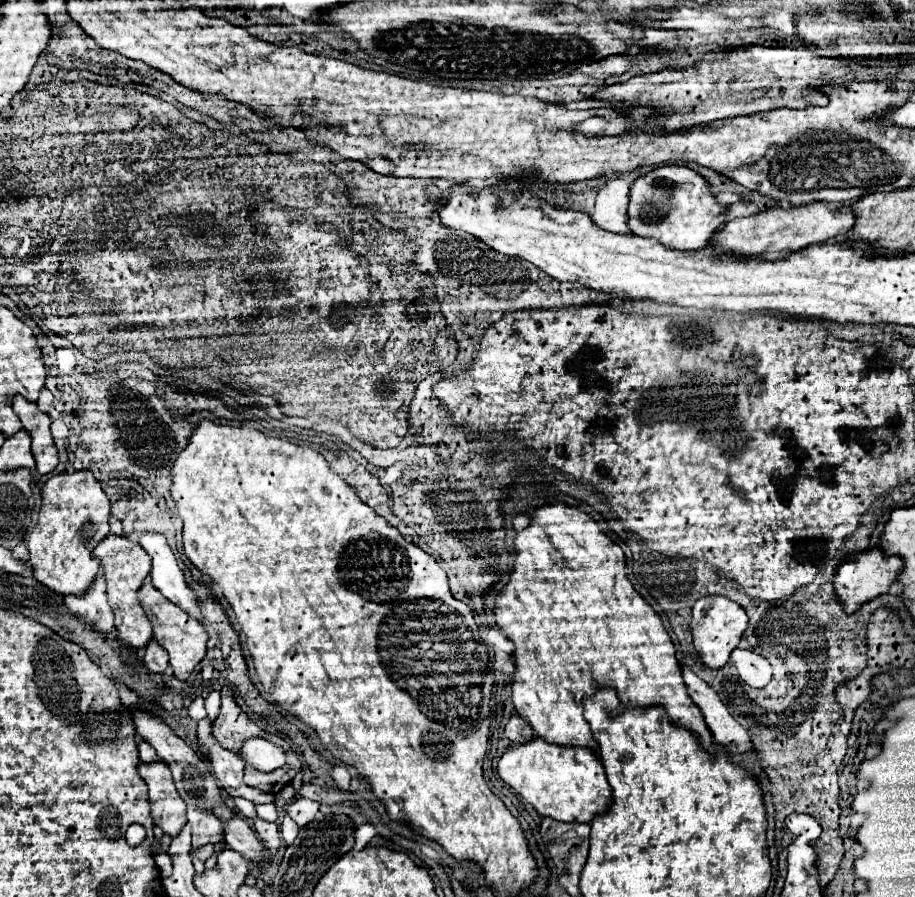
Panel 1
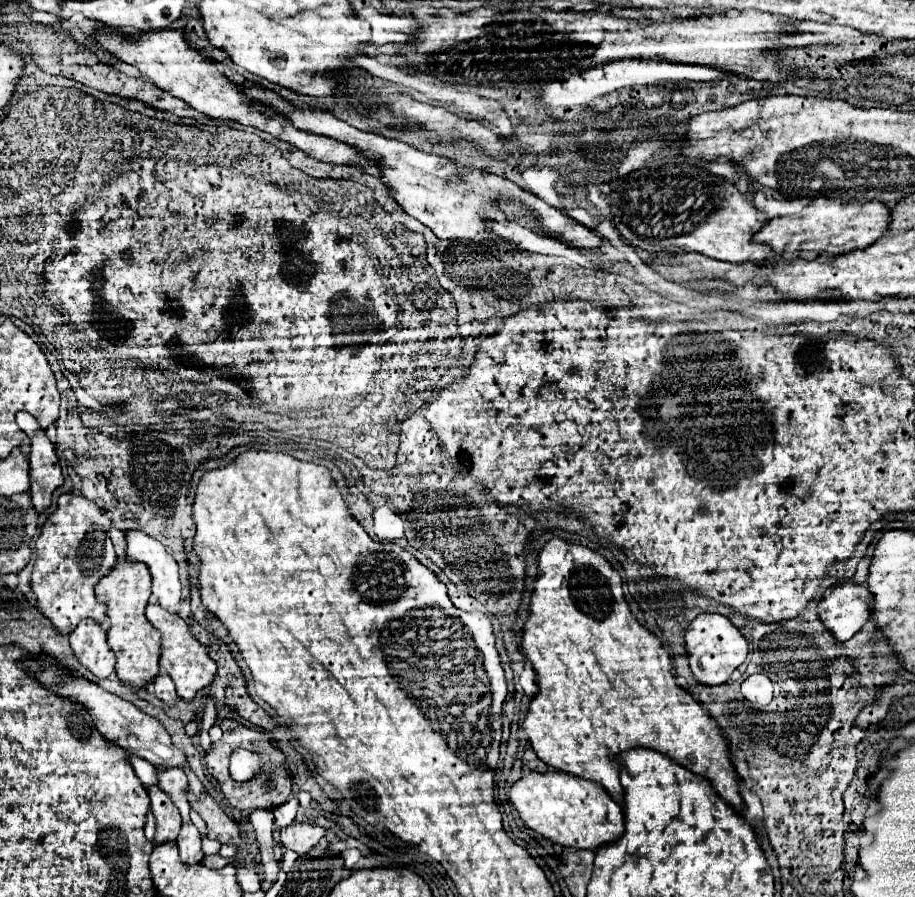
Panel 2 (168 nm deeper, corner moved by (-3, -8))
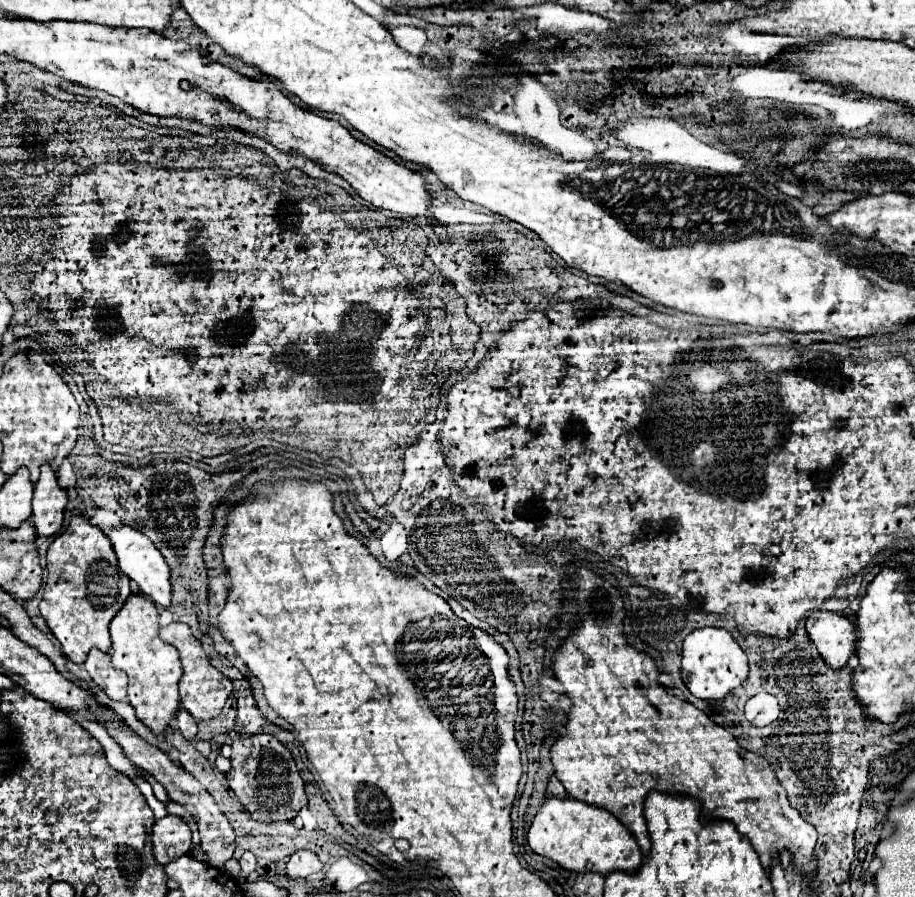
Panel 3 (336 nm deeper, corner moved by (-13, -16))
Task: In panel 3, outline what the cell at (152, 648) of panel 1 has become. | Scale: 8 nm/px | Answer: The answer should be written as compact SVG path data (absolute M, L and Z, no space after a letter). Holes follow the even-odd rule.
M180 708L176 712L176 724L186 740L192 740L196 736L196 720L190 716L190 712L186 708Z

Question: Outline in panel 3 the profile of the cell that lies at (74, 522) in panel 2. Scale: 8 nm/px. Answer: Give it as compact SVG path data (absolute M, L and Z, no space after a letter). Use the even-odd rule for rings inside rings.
M72 516L66 532L58 534L48 548L48 578L40 600L40 614L46 618L50 632L62 644L62 652L72 662L84 662L90 648L110 650L108 624L130 596L130 578L120 572L110 538L88 522L86 516Z

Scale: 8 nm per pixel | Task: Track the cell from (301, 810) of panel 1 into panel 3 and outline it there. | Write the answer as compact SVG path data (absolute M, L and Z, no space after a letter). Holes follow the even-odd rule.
M296 850L288 864L286 864L286 874L292 878L306 878L318 870L322 870L322 860L316 852L312 850Z

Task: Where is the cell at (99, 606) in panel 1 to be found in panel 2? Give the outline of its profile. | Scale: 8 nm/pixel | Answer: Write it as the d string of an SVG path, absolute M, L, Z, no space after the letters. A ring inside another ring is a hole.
M82 620L68 640L76 660L84 668L88 668L94 676L104 680L114 672L116 658L108 648L106 630L102 628L102 624L96 624L92 620Z

